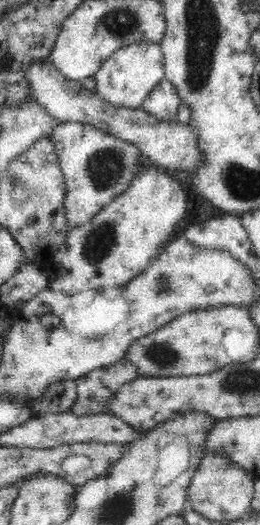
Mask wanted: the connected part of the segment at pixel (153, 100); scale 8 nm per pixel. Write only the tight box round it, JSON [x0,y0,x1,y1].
[140,78,182,122]

